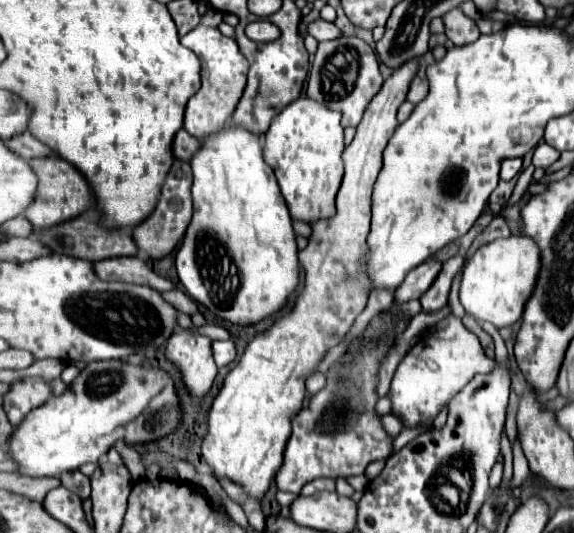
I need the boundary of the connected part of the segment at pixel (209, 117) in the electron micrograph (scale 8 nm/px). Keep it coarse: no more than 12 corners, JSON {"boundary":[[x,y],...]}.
{"boundary":[[197,25],[181,45],[207,75],[185,111],[197,139],[219,131],[245,89],[235,39]]}

